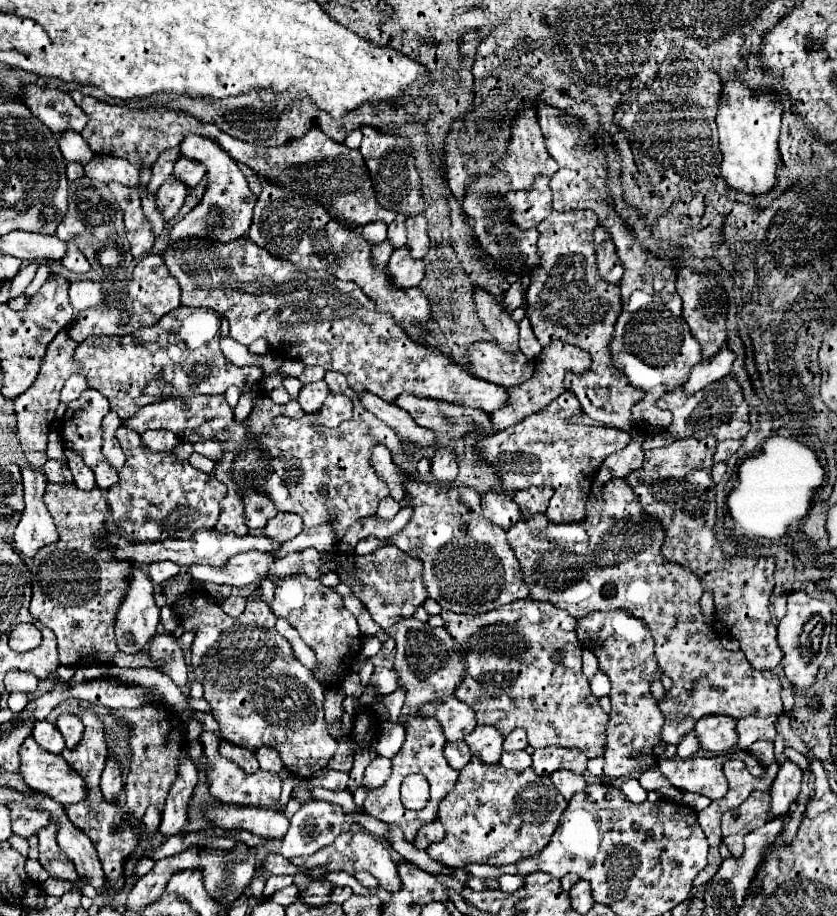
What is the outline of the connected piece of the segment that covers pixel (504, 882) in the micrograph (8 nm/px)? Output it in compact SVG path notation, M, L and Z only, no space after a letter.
M503 874L499 878L499 884L501 884L501 890L503 892L515 892L517 888L521 888L525 884L525 878L523 876L509 876L509 874Z

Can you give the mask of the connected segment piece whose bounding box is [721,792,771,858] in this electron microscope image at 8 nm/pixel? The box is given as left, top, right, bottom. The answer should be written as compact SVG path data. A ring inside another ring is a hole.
M753 792L739 808L725 812L721 822L723 842L733 858L741 858L743 836L749 834L749 830L765 824L765 820L769 820L769 804L771 804L769 792L767 798L761 792Z

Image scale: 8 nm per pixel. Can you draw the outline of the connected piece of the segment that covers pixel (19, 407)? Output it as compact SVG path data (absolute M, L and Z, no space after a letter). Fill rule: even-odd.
M65 328L53 338L53 344L49 344L39 376L31 384L29 392L23 392L21 396L17 396L17 400L13 400L15 414L17 414L17 440L25 452L25 458L37 468L41 468L49 460L47 458L47 432L53 422L55 410L59 406L59 392L65 380L77 372L77 364L73 364L73 348L77 348L77 344L67 336L67 328Z

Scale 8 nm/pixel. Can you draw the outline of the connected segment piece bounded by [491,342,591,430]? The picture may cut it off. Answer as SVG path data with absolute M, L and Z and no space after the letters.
M555 342L547 348L543 348L541 356L535 360L535 374L533 378L529 378L525 384L517 386L517 388L509 388L509 404L495 410L491 414L491 420L493 420L493 426L497 430L503 430L503 428L509 428L517 422L521 422L523 418L531 416L533 412L539 412L543 410L545 406L549 406L559 394L565 392L565 386L563 386L563 378L565 378L565 372L571 370L575 374L583 374L585 370L589 370L591 366L591 358L587 352L571 346L571 344L563 344L563 342Z

